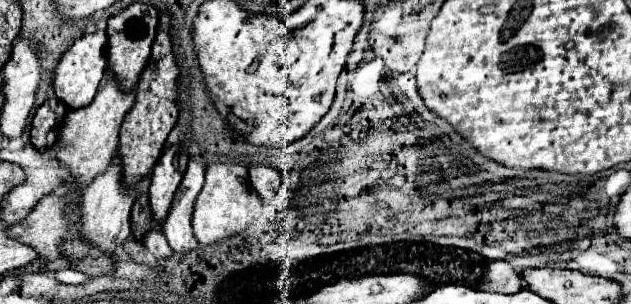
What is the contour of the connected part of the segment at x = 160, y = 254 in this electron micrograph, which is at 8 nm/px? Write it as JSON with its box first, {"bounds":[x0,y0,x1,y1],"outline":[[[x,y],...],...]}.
{"bounds":[143,228,173,258],"outline":[[[153,228],[143,236],[143,246],[157,258],[167,258],[173,254],[173,250],[169,248],[169,244],[159,228]]]}

